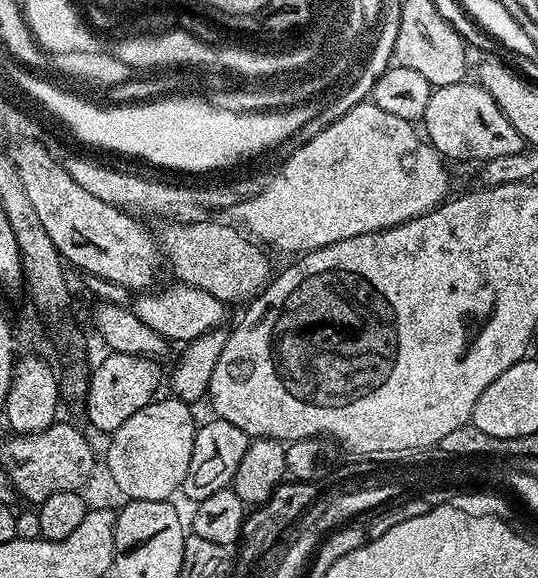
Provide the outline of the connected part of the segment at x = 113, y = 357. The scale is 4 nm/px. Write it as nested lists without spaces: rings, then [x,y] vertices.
[[[107,352],[105,356],[98,366],[93,366],[84,408],[90,427],[112,434],[122,423],[135,415],[136,411],[155,400],[157,393],[154,392],[158,389],[158,380],[161,377],[163,380],[164,373],[158,370],[159,362],[153,357],[112,352]]]

